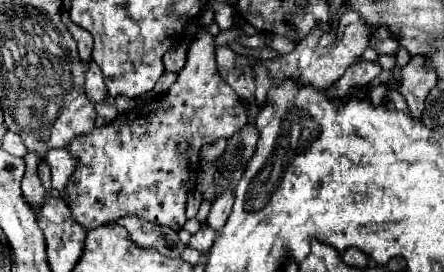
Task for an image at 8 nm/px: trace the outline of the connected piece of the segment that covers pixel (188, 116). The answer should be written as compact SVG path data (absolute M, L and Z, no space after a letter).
M200 26L194 42L188 48L186 66L178 74L178 80L166 94L144 104L136 122L132 122L132 112L118 114L112 122L94 128L94 132L86 132L86 136L76 136L74 140L70 140L68 152L78 158L78 164L66 184L64 196L68 198L68 206L72 210L74 220L86 230L96 228L100 224L116 222L122 216L138 216L142 220L150 220L154 224L168 226L174 230L180 230L184 226L186 198L188 192L196 188L200 146L212 144L218 138L230 138L234 132L238 132L238 128L248 124L242 100L222 80L216 68L214 50L214 36L204 26Z

